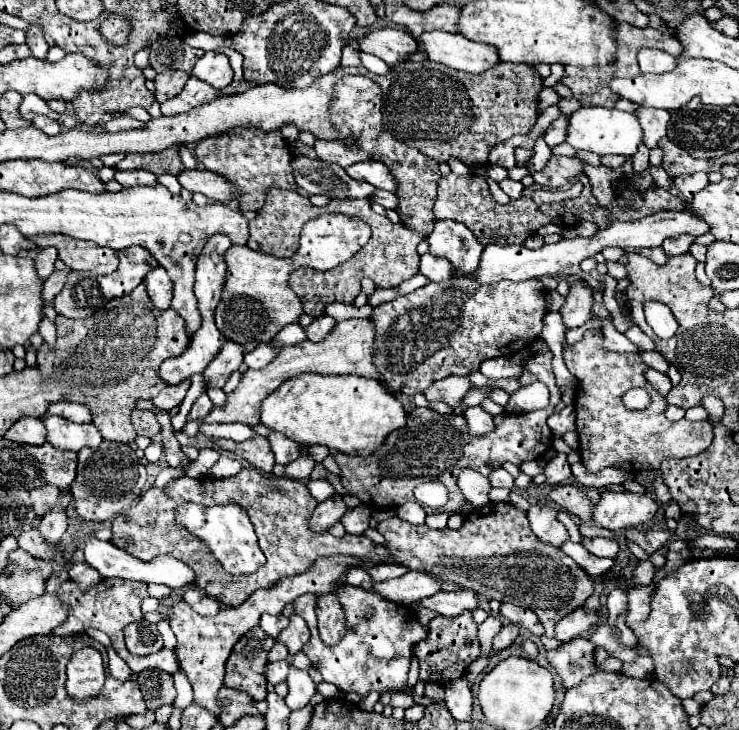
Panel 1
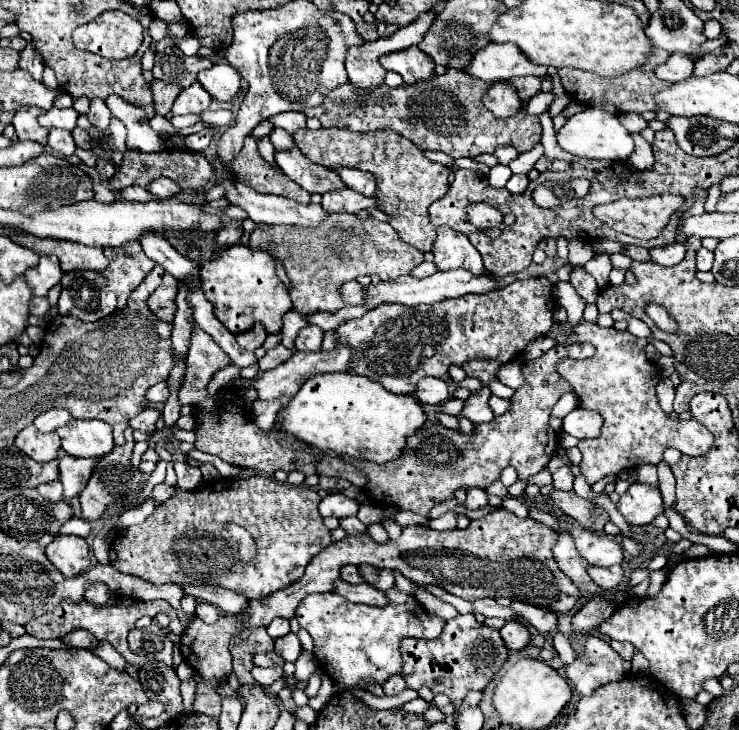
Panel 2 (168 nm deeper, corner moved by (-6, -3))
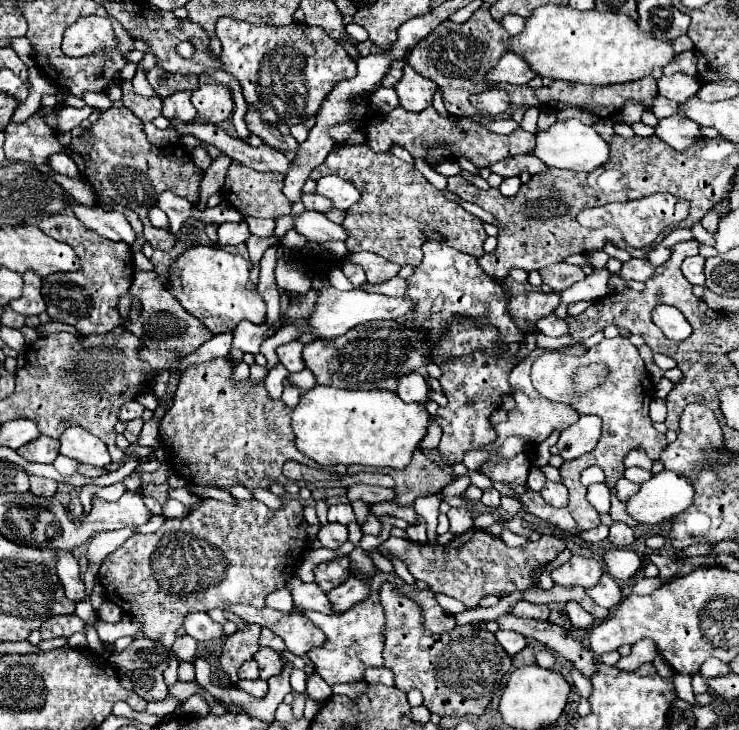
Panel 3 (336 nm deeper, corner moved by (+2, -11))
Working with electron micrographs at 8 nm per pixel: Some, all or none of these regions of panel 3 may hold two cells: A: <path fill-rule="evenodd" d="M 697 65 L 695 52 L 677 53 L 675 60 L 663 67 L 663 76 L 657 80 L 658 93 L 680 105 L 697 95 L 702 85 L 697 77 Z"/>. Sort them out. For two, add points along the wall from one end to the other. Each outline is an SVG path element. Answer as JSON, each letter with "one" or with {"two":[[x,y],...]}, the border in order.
{"A":{"two":[[663,75],[681,71],[696,77]]}}

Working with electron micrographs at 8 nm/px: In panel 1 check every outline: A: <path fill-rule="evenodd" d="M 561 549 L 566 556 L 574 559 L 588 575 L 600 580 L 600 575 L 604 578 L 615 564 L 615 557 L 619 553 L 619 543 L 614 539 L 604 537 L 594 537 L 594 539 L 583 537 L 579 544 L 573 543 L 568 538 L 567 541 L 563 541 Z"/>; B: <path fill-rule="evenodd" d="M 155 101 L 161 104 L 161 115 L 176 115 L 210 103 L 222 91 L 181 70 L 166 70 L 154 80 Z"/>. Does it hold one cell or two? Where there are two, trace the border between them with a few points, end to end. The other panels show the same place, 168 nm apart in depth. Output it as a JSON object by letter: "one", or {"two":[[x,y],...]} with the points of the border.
{"A":{"two":[[580,544],[583,544],[595,556],[609,557],[614,560]]},"B":{"two":[[191,76],[183,84],[179,92],[171,98],[165,99],[161,104]]}}

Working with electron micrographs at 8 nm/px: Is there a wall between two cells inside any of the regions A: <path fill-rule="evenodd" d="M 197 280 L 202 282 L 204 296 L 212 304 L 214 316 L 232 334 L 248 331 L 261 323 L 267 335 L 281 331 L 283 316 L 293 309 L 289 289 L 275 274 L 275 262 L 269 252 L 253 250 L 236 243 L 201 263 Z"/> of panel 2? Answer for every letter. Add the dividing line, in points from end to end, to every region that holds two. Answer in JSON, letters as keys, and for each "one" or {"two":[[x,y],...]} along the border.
{"A":"one"}

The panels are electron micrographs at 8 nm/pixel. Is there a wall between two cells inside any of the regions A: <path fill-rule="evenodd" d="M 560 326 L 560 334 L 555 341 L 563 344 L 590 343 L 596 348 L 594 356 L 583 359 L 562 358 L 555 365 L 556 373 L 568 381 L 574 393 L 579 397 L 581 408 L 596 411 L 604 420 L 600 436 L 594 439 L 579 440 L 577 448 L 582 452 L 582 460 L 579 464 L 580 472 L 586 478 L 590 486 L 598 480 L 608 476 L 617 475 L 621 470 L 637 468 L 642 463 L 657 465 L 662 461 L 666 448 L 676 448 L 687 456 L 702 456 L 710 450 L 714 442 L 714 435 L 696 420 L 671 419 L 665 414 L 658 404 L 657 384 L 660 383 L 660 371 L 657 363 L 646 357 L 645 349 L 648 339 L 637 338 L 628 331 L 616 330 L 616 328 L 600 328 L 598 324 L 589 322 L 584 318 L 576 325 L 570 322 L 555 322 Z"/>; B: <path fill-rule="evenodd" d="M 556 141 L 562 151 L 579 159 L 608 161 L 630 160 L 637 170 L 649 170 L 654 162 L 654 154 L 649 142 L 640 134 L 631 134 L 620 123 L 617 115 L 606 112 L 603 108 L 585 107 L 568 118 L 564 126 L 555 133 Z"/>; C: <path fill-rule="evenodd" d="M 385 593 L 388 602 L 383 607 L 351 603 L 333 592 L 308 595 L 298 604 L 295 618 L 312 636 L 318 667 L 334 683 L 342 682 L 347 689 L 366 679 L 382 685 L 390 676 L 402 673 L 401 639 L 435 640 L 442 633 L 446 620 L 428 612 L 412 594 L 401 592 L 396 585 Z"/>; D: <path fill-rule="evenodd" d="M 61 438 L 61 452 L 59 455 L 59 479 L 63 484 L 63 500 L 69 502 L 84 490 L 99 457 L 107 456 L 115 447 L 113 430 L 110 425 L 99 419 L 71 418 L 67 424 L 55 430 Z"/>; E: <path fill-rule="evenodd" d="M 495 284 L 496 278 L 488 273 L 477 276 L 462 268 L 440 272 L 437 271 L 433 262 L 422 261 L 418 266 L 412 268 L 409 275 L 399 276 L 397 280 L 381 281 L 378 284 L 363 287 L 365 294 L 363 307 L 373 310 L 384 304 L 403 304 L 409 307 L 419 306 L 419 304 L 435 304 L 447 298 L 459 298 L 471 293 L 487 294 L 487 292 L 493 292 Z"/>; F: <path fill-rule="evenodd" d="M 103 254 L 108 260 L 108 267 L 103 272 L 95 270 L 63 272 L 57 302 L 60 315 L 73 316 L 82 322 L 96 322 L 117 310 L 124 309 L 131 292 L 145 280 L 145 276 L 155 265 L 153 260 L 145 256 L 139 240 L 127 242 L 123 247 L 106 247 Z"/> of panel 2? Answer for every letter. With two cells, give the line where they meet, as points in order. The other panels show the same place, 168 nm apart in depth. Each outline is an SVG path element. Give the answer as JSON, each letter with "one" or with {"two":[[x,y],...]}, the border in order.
{"A":"one","B":{"two":[[631,134],[634,150],[629,158]]},"C":"one","D":{"two":[[61,452],[69,455],[98,457]]},"E":{"two":[[437,271],[425,277],[409,275]]},"F":"one"}

